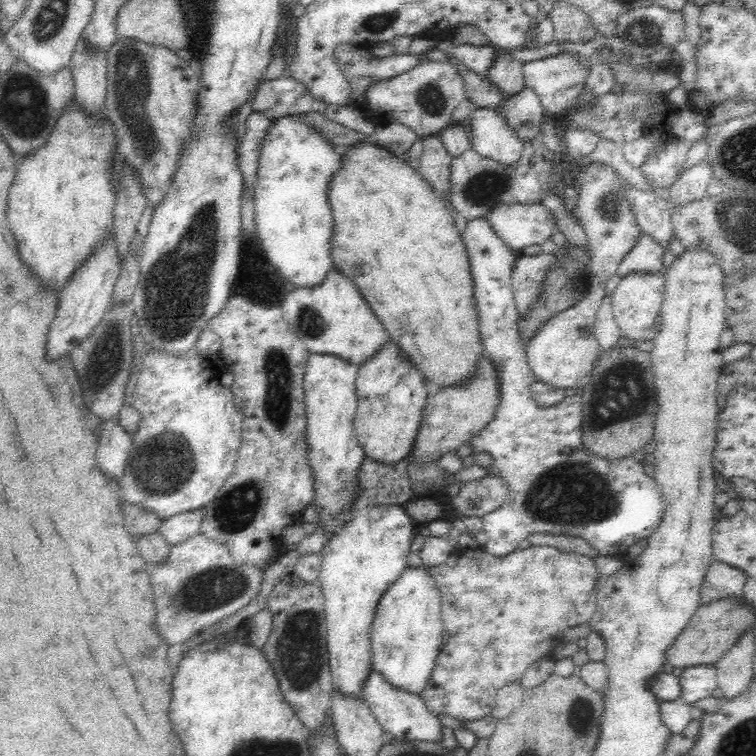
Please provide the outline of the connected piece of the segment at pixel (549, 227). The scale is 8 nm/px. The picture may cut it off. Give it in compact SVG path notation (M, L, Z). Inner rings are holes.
M498 203L490 214L486 214L486 220L494 233L516 251L534 244L541 245L560 232L554 215L541 203Z

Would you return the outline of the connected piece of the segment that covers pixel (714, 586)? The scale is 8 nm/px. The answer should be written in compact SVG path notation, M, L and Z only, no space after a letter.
M714 560L700 589L700 604L705 605L724 597L738 597L746 581L746 573L741 568Z

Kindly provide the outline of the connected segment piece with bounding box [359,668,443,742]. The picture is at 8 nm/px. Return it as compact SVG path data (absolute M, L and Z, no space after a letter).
M374 668L368 674L359 696L369 707L371 714L385 732L391 732L397 738L422 740L422 742L440 742L442 724L433 713L428 711L422 697L391 685L382 677L382 674L374 671Z

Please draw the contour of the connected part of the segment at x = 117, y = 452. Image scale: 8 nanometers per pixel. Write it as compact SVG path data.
M116 417L101 423L101 436L95 454L102 474L119 482L132 450L133 434L124 431Z

